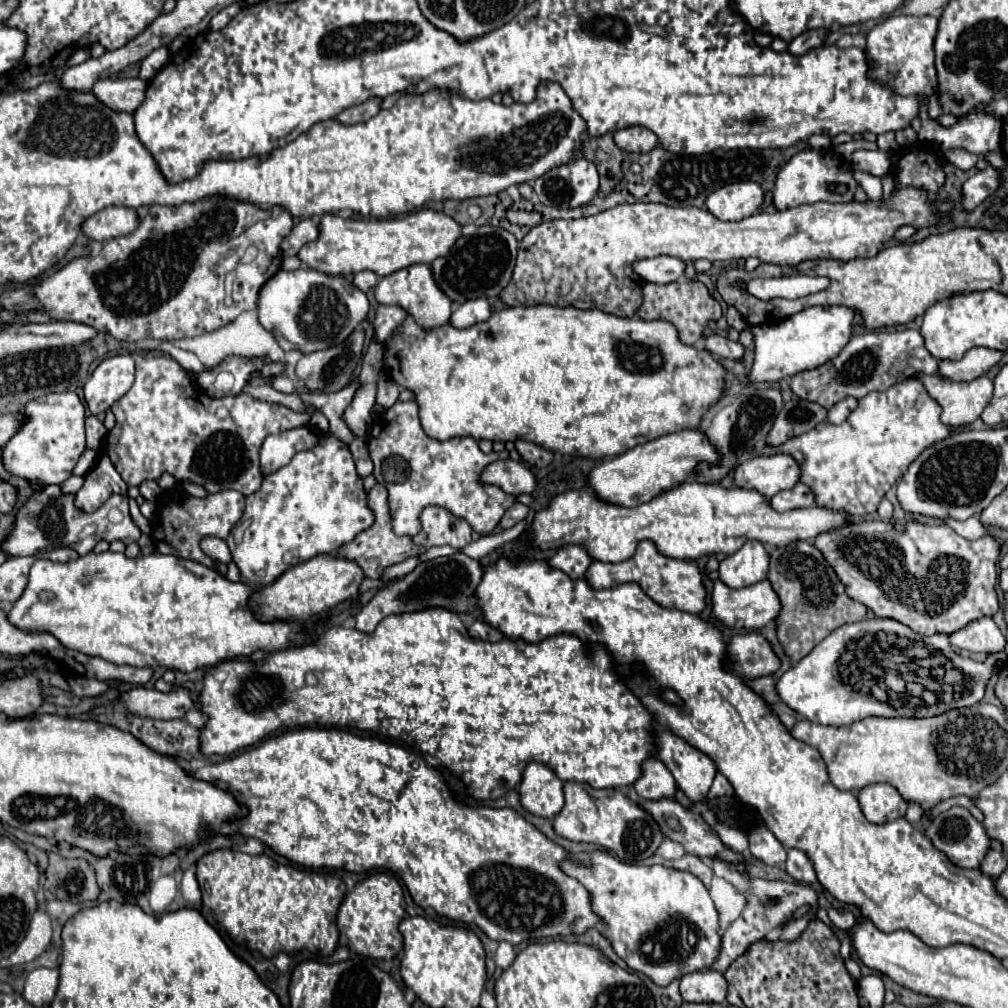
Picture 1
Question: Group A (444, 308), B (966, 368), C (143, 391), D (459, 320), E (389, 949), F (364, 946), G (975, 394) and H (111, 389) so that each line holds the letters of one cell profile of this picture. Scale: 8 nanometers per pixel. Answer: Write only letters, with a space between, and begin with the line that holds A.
A
B
C
D
E F
G
H

